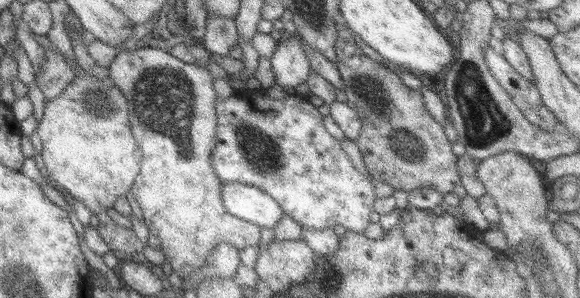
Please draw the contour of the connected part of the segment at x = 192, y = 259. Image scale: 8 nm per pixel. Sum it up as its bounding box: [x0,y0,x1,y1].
[106,45,260,282]

